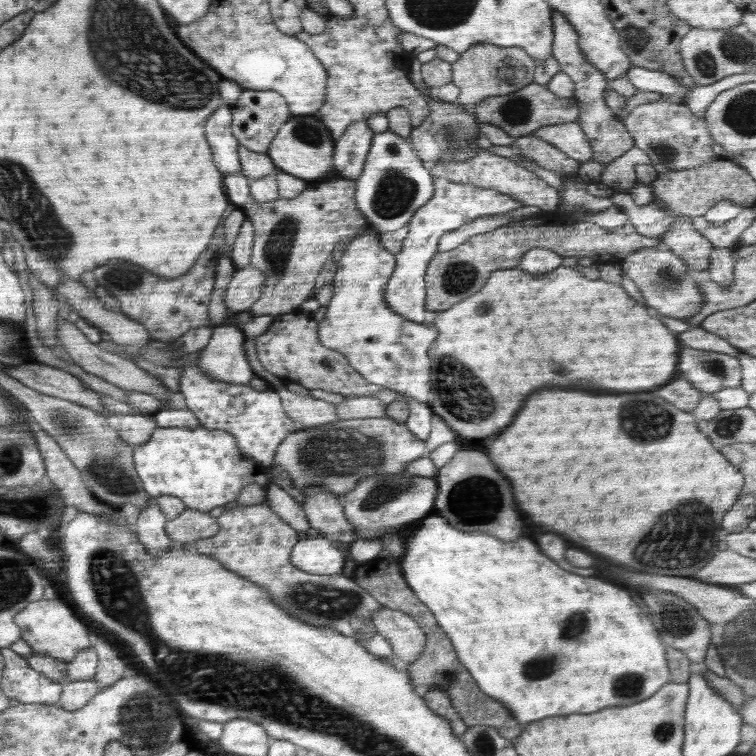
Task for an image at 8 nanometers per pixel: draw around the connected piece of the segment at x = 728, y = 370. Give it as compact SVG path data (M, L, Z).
M681 344L679 350L678 374L686 377L701 393L709 395L723 388L741 386L742 371L738 357Z

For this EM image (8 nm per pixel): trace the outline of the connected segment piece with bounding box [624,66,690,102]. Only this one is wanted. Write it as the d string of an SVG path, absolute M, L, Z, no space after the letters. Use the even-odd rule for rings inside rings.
M632 66L624 77L640 91L659 92L668 96L670 101L685 101L687 92L690 93L686 86L665 72Z

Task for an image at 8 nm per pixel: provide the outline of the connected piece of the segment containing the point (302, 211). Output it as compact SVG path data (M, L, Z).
M338 176L337 179L318 183L316 188L314 186L316 183L291 199L279 197L269 203L262 203L257 208L254 207L253 198L249 197L240 207L247 212L245 215L253 222L255 230L250 265L265 274L265 285L260 298L251 306L245 317L255 318L265 314L276 317L290 311L300 310L301 304L314 296L316 277L320 274L322 266L332 258L332 250L338 244L347 244L370 228L367 218L357 209L354 181Z

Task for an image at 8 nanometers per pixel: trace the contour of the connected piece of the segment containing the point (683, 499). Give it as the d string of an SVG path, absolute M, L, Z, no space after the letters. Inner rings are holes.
M540 390L528 396L524 408L518 412L516 420L500 434L504 440L504 448L512 446L512 440L522 434L522 478L508 478L512 480L512 492L516 492L516 504L520 504L520 512L540 528L540 532L556 532L564 536L564 540L572 540L572 544L580 544L580 548L588 548L588 552L596 552L596 556L604 556L604 560L620 560L628 566L634 566L642 572L652 570L664 576L688 577L704 568L710 558L718 552L718 530L720 520L727 510L738 500L742 492L743 474L732 466L724 455L712 448L711 440L706 438L705 432L698 432L695 416L688 411L680 410L658 396L658 392L630 392L630 394L588 394L588 392L570 392L570 390Z

